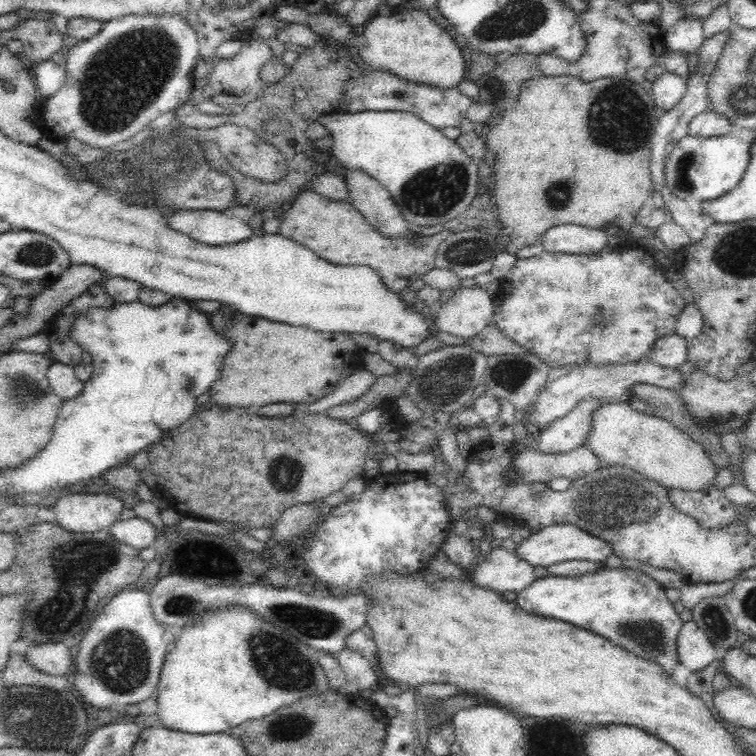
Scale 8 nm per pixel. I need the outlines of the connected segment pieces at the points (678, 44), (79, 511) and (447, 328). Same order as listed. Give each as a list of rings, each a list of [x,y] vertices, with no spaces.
[[[683,18],[675,22],[667,31],[665,36],[665,47],[668,51],[679,50],[685,54],[692,54],[699,50],[704,42],[704,19]]]
[[[71,493],[64,498],[59,498],[53,509],[58,525],[64,531],[95,533],[99,530],[108,529],[114,522],[118,521],[124,508],[122,500],[106,493]]]
[[[462,286],[438,308],[433,330],[466,340],[493,324],[494,314],[494,298],[486,287]]]

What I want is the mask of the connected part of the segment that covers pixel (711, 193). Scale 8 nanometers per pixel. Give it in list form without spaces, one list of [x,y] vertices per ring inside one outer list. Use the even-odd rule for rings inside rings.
[[[730,133],[710,138],[686,135],[679,140],[668,157],[665,166],[667,188],[674,196],[684,200],[715,200],[739,186],[750,160],[751,142]]]

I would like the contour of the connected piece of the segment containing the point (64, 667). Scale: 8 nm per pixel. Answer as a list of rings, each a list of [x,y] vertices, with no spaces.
[[[36,644],[25,650],[26,659],[36,669],[52,676],[65,676],[73,664],[70,650],[62,644]]]

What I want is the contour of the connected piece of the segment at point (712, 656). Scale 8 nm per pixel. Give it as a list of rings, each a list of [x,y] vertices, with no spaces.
[[[690,620],[683,623],[678,638],[676,652],[679,664],[684,665],[690,673],[700,672],[717,660],[717,652],[706,633]]]

